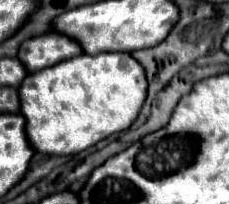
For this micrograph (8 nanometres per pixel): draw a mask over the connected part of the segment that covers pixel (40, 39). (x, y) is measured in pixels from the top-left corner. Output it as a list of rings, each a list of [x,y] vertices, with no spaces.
[[[48,31],[44,35],[26,39],[20,45],[18,59],[26,65],[28,73],[36,73],[40,69],[46,69],[50,65],[56,65],[58,61],[82,55],[84,49],[78,41],[70,39],[68,35],[62,35],[60,31]]]

